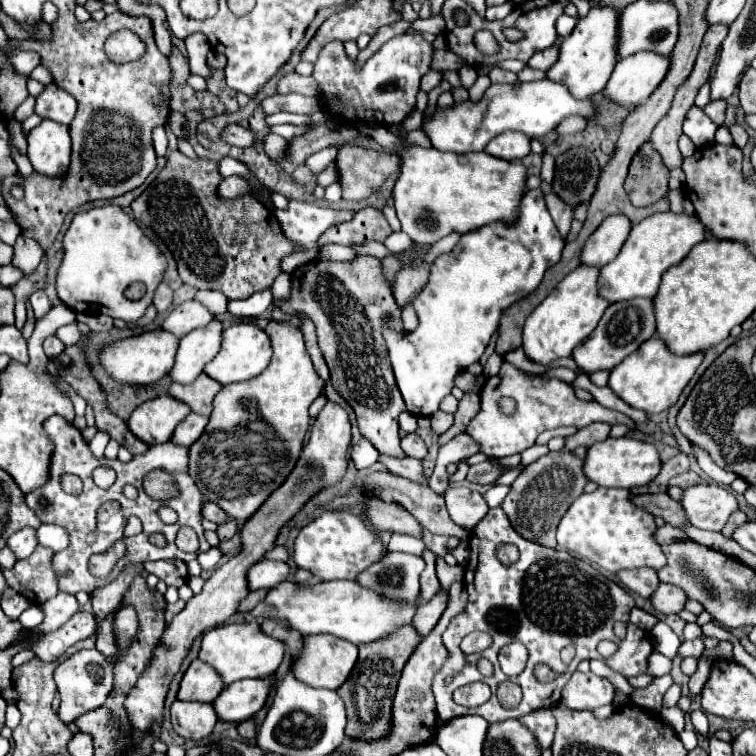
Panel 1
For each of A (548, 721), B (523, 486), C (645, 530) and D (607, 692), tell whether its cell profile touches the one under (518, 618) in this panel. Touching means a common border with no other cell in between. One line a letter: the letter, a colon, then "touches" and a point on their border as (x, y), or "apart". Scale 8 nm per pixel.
A: touches (534, 710)
B: touches (520, 534)
C: touches (584, 561)
D: touches (565, 685)

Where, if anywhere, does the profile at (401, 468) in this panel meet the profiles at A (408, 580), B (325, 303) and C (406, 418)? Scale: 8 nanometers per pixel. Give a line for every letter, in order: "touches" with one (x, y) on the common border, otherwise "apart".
A: apart
B: touches (392, 456)
C: apart

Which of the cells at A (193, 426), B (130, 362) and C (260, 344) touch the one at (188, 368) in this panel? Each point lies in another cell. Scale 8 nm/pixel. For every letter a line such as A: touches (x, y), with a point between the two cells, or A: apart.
A: apart
B: touches (175, 357)
C: touches (217, 351)

